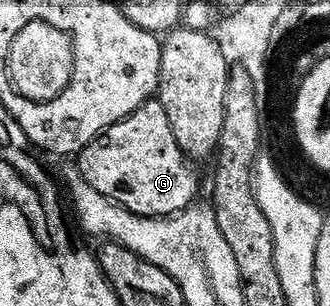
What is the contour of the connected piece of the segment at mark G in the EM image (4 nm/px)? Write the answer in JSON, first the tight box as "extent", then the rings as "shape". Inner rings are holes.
{"extent":[77,101,199,219],"shape":[[[158,101],[143,103],[132,115],[125,117],[120,123],[114,123],[108,131],[98,135],[83,154],[78,156],[77,166],[85,181],[93,185],[97,193],[120,203],[134,215],[144,215],[146,219],[161,219],[179,214],[196,202],[195,194],[199,191],[195,171],[191,168],[194,166],[184,155],[181,145],[177,145],[173,125],[169,125],[169,117],[165,117],[165,109]]]}

